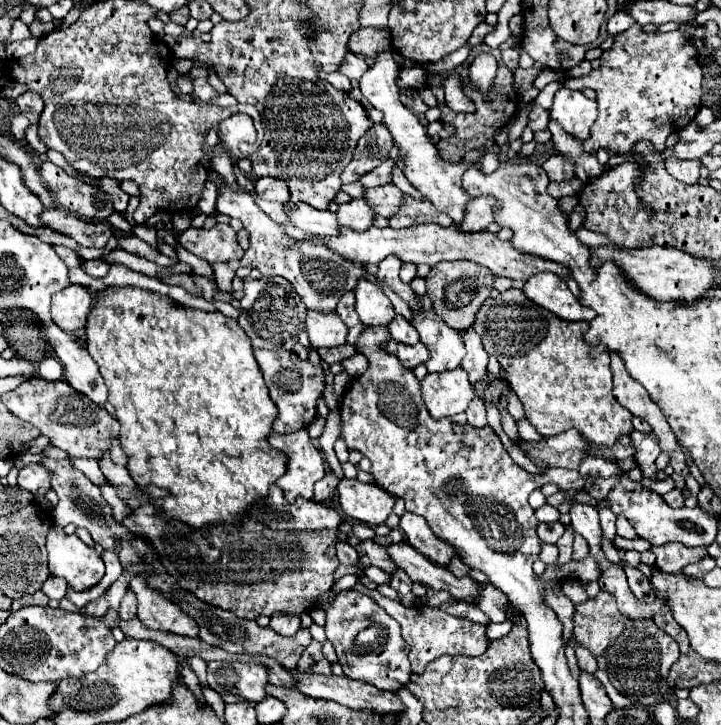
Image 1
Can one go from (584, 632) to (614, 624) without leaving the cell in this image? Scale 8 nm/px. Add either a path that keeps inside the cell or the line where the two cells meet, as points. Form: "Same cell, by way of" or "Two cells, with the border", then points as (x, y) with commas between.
Same cell, by way of (597, 624)

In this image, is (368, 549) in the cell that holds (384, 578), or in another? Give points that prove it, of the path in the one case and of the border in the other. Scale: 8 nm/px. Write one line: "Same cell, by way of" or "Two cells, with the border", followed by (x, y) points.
Two cells, with the border (363, 569), (368, 566), (377, 566), (379, 567), (379, 569), (382, 569), (383, 571), (386, 571), (387, 573), (391, 574)

